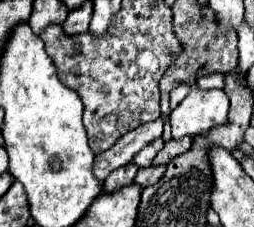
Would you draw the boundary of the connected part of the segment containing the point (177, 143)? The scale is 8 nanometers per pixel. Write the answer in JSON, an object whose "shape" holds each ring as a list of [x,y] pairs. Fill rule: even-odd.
{"shape":[[[184,136],[184,138],[180,138],[180,140],[174,140],[174,138],[168,140],[168,142],[164,144],[164,148],[156,154],[156,158],[154,158],[152,164],[156,164],[156,166],[158,166],[158,164],[168,164],[172,158],[188,152],[190,144],[192,144],[192,138],[190,138],[190,136]]]}

